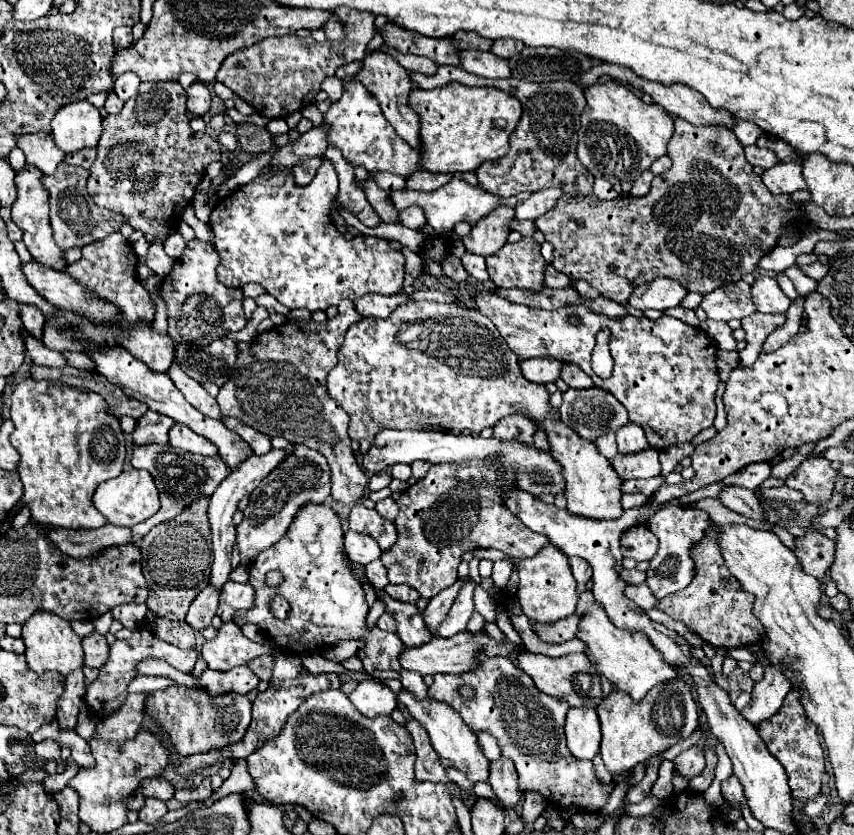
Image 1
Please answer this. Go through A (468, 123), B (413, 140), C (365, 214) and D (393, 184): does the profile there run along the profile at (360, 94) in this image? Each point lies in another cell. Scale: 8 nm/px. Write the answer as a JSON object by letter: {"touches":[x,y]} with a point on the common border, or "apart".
{"A":{"touches":[420,160]},"B":{"touches":[384,116]},"C":{"touches":[341,155]},"D":{"touches":[390,173]}}

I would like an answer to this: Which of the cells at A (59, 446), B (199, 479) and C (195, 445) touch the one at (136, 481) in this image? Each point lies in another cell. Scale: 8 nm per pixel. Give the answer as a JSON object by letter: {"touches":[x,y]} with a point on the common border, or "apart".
{"A":{"touches":[95,491]},"B":{"touches":[157,490]},"C":"apart"}

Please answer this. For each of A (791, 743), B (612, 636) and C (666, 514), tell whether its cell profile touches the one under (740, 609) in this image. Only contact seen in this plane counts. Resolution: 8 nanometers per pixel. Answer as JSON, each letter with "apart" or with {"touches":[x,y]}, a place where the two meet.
{"A":"apart","B":"apart","C":{"touches":[693,564]}}

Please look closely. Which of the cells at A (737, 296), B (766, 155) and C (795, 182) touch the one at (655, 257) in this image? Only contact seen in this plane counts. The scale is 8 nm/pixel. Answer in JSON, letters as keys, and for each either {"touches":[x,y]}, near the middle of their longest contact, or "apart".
{"A":{"touches":[723,286]},"B":{"touches":[746,158]},"C":{"touches":[769,190]}}

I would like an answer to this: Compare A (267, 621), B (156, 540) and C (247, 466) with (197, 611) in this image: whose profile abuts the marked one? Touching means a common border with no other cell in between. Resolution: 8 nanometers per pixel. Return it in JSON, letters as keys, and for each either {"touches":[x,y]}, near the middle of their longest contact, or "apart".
{"A":"apart","B":{"touches":[193,599]},"C":{"touches":[213,587]}}

